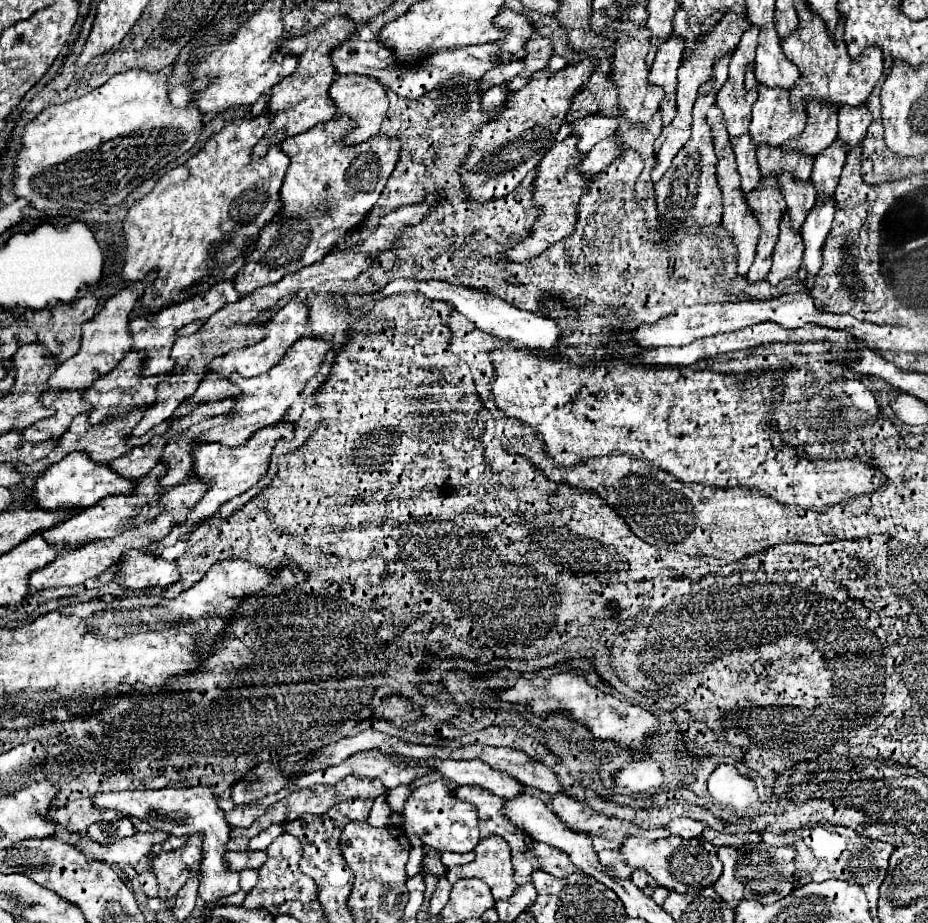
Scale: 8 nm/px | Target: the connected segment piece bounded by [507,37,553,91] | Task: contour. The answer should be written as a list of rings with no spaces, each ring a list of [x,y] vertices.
[[[537,37],[537,39],[531,39],[527,43],[527,57],[525,57],[525,71],[519,73],[513,81],[509,81],[509,89],[511,91],[517,91],[521,89],[525,83],[529,83],[533,79],[533,75],[541,69],[547,67],[549,59],[553,55],[553,41],[549,37]]]

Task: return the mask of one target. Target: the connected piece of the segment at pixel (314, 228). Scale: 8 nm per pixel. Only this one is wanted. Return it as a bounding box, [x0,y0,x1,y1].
[233,117,401,295]

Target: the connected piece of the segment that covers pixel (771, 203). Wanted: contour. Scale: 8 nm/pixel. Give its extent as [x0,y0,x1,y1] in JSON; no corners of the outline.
[747,177,787,284]

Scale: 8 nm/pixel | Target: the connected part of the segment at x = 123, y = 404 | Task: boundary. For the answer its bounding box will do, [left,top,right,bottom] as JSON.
[83,351,169,425]

